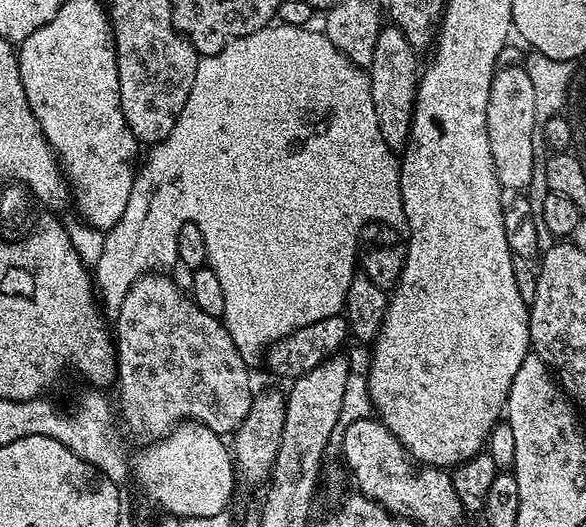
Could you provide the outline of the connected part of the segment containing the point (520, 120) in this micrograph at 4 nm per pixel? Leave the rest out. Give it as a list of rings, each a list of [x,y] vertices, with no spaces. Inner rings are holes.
[[[522,66],[501,67],[491,79],[487,98],[486,124],[488,152],[494,160],[496,181],[503,189],[524,192],[532,178],[534,158],[531,156],[530,136],[537,124],[534,88]]]

